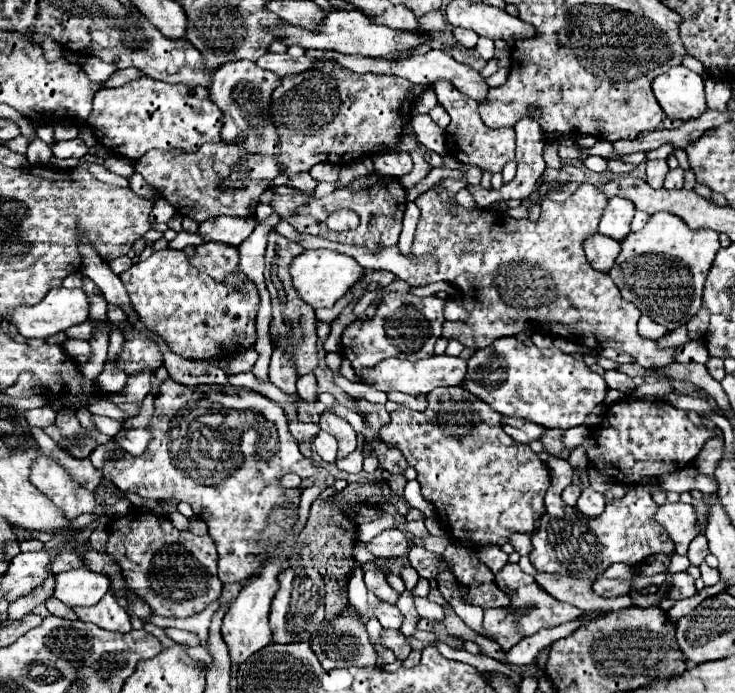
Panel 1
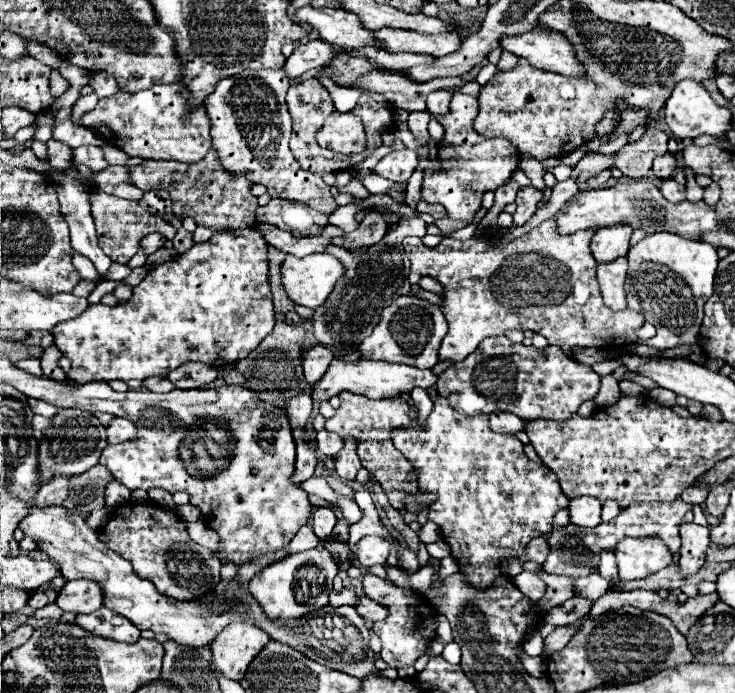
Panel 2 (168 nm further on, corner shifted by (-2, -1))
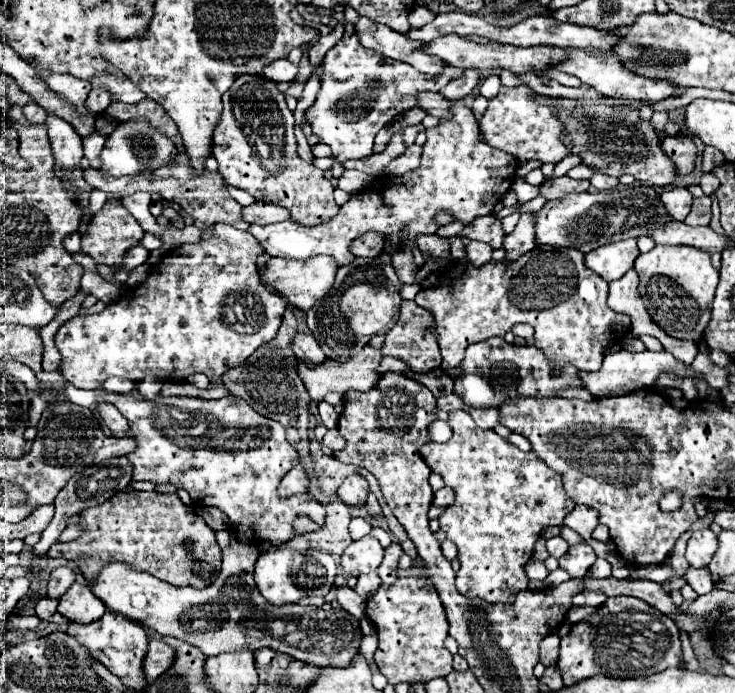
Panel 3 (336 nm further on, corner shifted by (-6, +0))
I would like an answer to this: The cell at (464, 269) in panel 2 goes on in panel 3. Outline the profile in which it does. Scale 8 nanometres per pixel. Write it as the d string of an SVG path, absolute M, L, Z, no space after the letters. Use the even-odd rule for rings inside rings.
M536 246L532 250L532 256L520 256L512 262L490 260L484 266L474 266L472 262L462 260L458 264L450 264L440 272L438 286L420 290L416 294L416 302L428 308L436 318L438 342L442 352L442 370L458 366L460 358L464 358L464 350L470 344L488 340L490 336L504 336L516 324L530 324L536 330L536 344L556 362L556 370L560 370L560 366L564 364L574 364L578 370L596 372L602 366L604 350L612 344L624 342L630 332L630 316L610 310L606 304L606 296L606 280L586 268L584 254L580 250Z

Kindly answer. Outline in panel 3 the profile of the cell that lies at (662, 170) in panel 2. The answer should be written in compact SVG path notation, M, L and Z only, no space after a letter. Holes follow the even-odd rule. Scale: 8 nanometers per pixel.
M666 136L662 140L662 150L674 162L678 176L690 174L696 168L696 146L690 136Z

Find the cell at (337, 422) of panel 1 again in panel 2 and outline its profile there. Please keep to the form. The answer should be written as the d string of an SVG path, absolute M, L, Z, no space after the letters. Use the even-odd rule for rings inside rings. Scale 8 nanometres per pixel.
M346 439L344 449L336 455L336 469L334 471L340 479L352 481L352 479L356 479L358 469L360 469L360 459L356 455L356 441Z

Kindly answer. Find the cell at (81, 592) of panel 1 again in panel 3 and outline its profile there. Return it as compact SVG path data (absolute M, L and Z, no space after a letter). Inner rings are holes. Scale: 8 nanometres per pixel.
M78 580L60 598L58 612L74 622L94 622L102 618L102 614L106 612L106 606L92 594L88 584Z

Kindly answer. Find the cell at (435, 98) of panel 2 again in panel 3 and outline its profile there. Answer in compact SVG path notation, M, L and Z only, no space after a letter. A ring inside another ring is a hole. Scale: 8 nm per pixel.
M466 70L464 76L452 80L448 86L444 86L440 90L440 94L446 100L460 100L460 98L466 98L468 94L472 94L472 90L476 88L478 82L480 82L480 74L476 70Z

